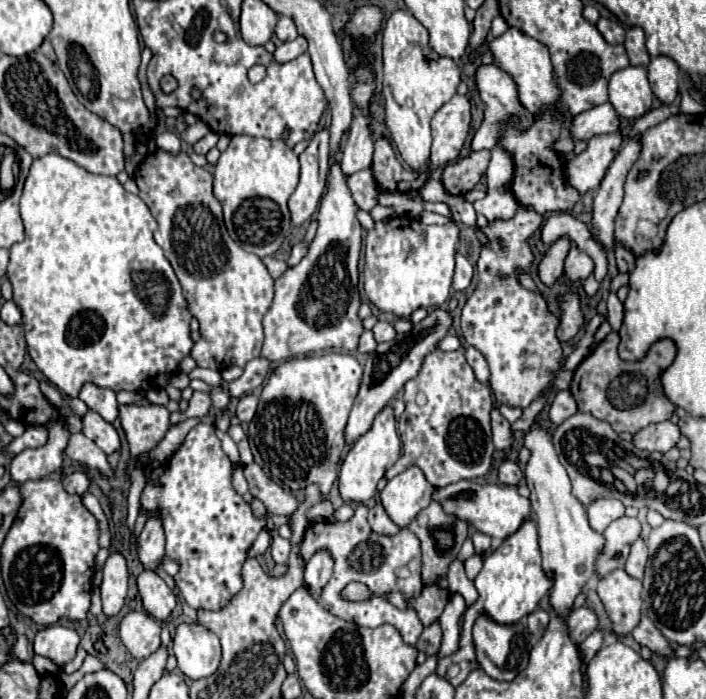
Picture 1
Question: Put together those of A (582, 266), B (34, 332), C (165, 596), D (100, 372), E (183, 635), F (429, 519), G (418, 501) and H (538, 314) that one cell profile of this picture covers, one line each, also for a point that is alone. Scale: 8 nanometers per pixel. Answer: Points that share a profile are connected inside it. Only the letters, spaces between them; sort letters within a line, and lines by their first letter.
A
B D
C
E
F
G
H

